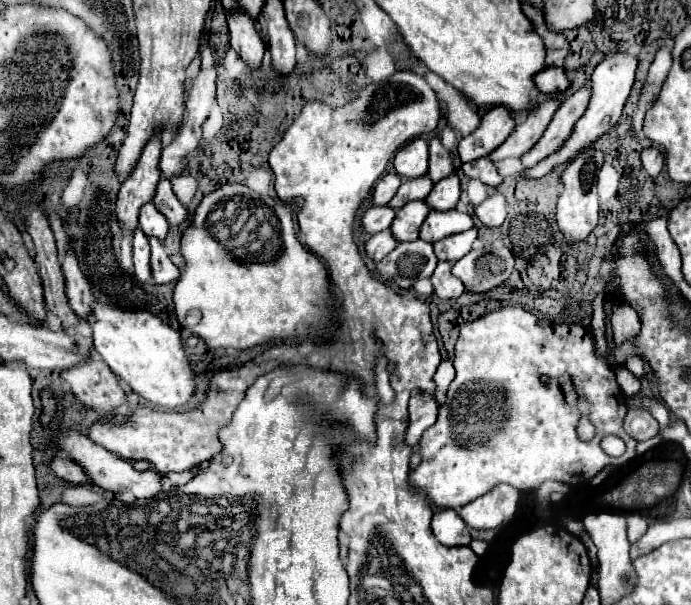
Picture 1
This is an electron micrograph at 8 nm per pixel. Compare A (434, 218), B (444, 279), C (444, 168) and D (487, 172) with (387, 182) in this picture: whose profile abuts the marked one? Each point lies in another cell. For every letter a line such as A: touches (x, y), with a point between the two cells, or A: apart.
A: apart
B: apart
C: apart
D: apart

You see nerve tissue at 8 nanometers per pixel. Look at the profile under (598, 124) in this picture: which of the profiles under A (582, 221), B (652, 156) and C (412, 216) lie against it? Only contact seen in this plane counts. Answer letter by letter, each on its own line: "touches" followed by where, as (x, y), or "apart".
A: touches (577, 152)
B: apart
C: apart

